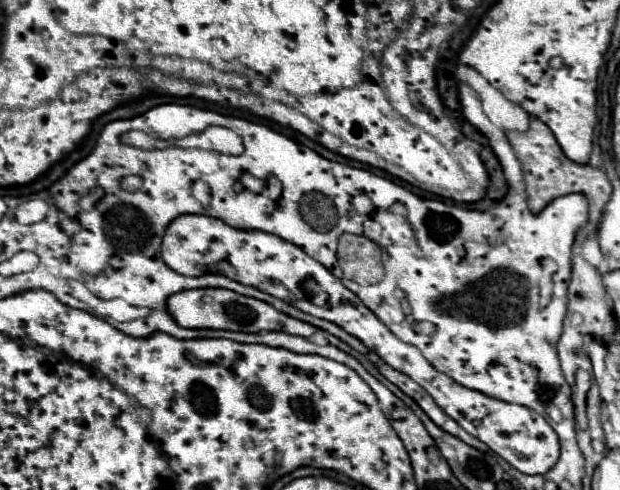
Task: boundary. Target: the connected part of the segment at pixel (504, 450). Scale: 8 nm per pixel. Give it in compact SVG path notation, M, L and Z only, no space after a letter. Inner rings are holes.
M188 214L188 216L178 216L166 228L160 256L168 268L172 268L182 276L198 276L198 268L202 268L202 272L224 274L230 280L236 280L246 286L254 286L270 296L276 296L292 304L294 308L306 314L324 318L344 328L348 334L356 336L366 348L374 350L388 366L418 382L450 418L454 418L468 434L482 440L488 448L492 448L516 470L524 474L544 474L558 462L558 456L560 456L558 436L552 430L552 426L544 420L544 416L540 416L538 412L526 406L494 400L438 372L420 354L416 346L398 340L374 316L374 312L370 312L360 302L360 298L354 292L350 292L328 268L324 268L320 262L310 258L298 246L268 232L260 232L260 230L244 232L244 230L230 228L218 218ZM198 256L200 256L200 262L198 262Z

